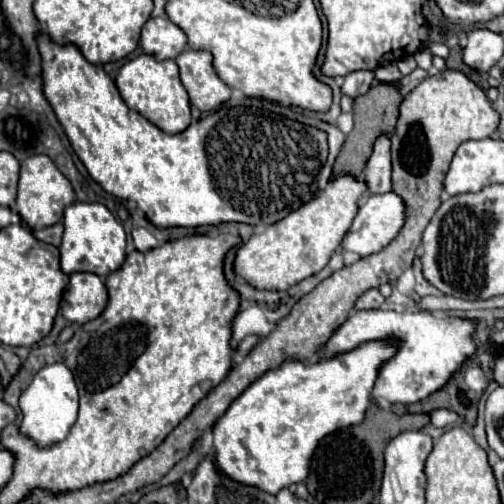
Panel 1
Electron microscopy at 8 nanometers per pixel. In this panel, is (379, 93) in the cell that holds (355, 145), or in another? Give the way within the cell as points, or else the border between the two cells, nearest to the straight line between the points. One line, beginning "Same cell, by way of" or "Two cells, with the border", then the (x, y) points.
Same cell, by way of (376, 121)

